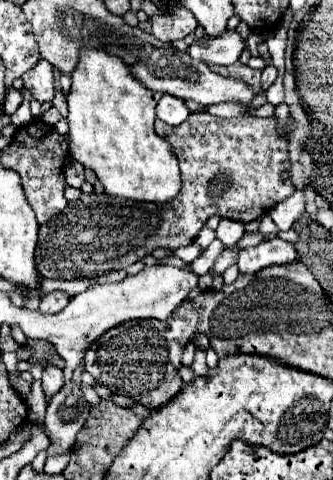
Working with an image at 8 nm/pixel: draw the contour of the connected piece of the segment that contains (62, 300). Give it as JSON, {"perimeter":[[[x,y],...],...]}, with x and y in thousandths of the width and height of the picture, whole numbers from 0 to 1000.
{"perimeter":[[[150,608],[150,613],[132,613],[126,617],[126,629],[120,629],[120,650],[126,654],[168,654],[204,629],[210,629],[210,617],[198,608]]]}

